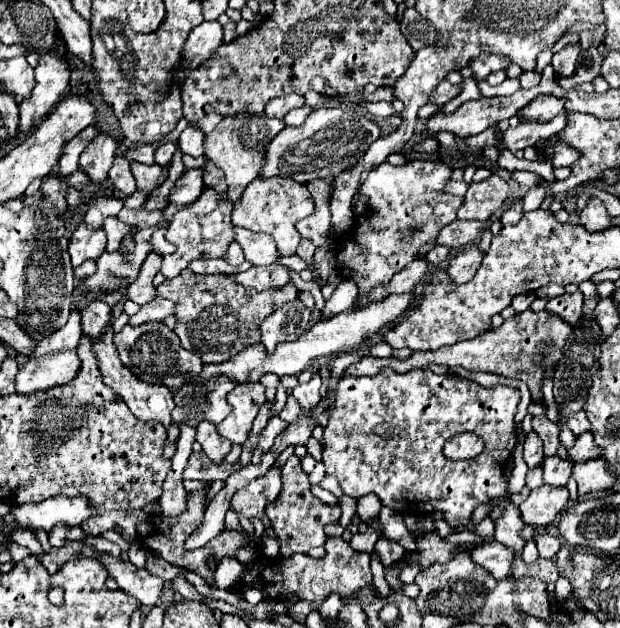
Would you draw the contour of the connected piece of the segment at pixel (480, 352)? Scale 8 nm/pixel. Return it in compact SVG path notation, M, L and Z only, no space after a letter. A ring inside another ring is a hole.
M525 310L525 312L515 314L513 318L505 320L499 328L491 328L489 332L485 332L485 334L473 338L473 340L463 340L463 342L457 342L453 346L443 346L439 350L413 352L405 360L399 360L399 358L393 358L393 356L389 356L389 358L363 356L357 364L351 364L343 372L343 376L351 374L351 376L371 376L373 378L385 368L393 368L399 374L405 374L413 368L429 368L433 364L463 366L467 370L475 370L475 372L491 372L491 374L519 378L529 386L531 396L535 400L541 400L541 386L543 386L541 382L545 378L545 368L553 368L557 364L557 358L561 358L565 338L567 338L569 330L571 330L569 324L561 322L561 318L557 318L555 314L549 314L547 310L541 310L541 312ZM539 360L545 364L543 368L535 366Z

